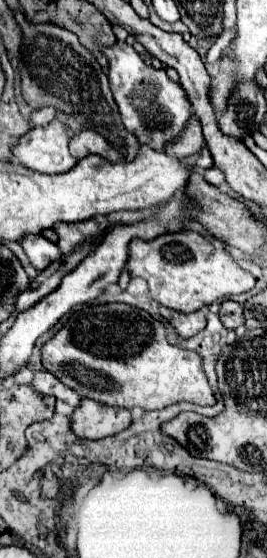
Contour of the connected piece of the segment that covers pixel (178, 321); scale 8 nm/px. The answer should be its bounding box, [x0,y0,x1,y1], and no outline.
[161,307,205,339]

